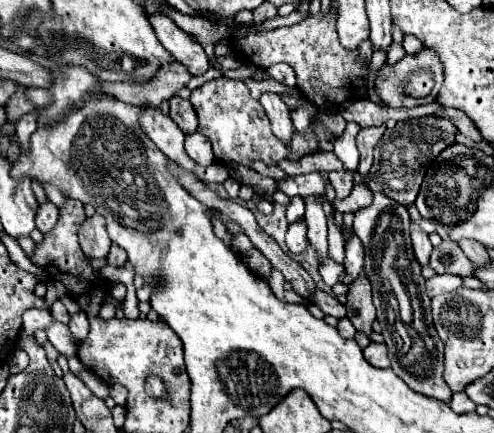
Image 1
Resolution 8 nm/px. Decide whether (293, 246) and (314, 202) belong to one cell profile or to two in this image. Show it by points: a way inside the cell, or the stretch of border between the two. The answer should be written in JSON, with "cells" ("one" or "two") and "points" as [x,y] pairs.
{"cells":"two","points":[[303,218],[305,219],[306,225],[308,226],[308,243]]}

